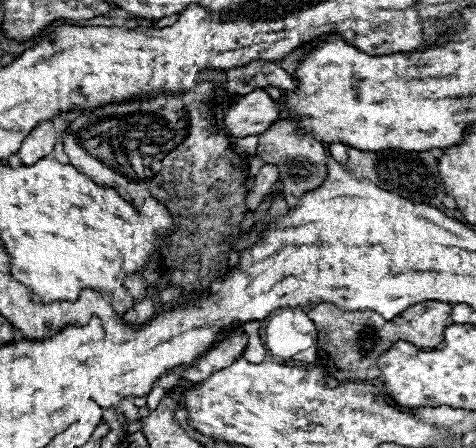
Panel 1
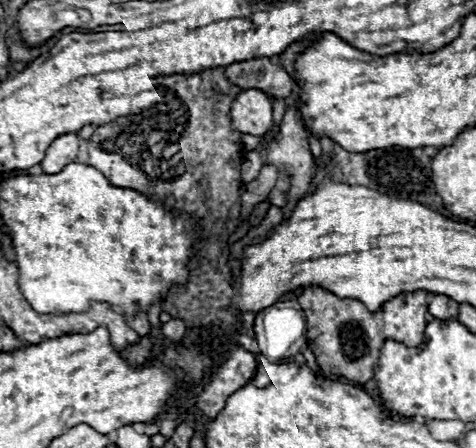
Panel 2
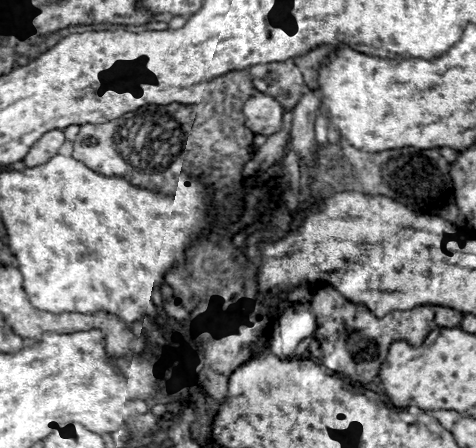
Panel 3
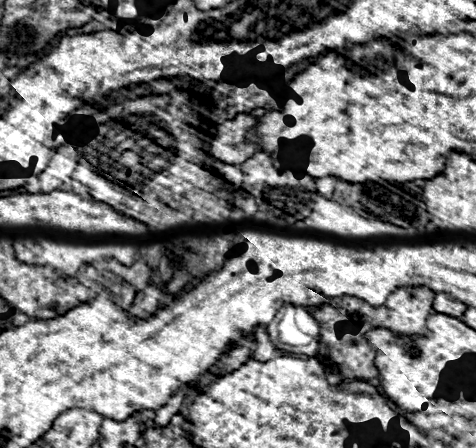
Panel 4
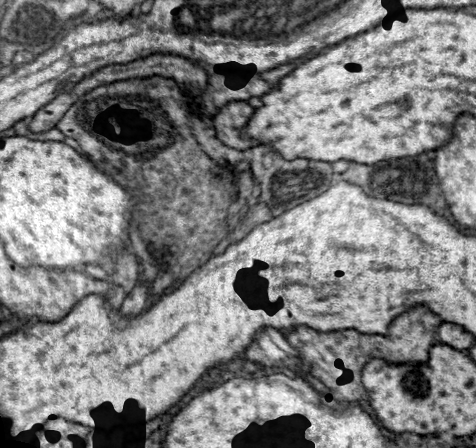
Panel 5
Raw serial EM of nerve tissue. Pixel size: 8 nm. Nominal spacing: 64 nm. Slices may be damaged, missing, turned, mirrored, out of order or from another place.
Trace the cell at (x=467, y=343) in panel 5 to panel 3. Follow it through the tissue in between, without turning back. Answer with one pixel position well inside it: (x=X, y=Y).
(x=445, y=318)

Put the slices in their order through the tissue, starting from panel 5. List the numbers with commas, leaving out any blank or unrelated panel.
5, 4, 1, 2, 3

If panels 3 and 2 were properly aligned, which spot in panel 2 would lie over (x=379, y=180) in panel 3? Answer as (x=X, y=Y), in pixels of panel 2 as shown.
(x=366, y=177)

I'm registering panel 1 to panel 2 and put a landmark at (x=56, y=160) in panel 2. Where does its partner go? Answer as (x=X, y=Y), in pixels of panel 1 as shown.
(x=33, y=154)

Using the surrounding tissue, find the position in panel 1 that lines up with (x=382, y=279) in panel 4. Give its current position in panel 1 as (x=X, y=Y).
(x=400, y=293)

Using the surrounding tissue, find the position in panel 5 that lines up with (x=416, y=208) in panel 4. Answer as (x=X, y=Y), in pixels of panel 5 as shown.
(x=430, y=186)

